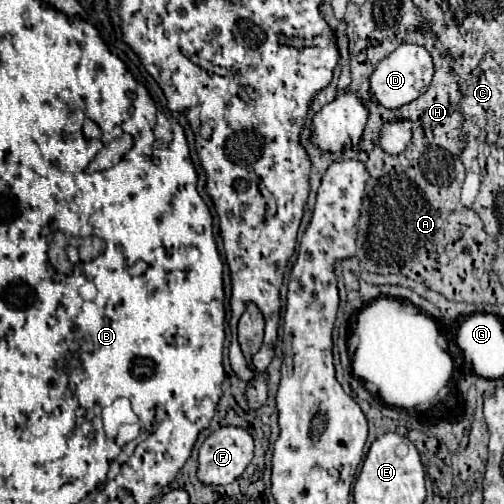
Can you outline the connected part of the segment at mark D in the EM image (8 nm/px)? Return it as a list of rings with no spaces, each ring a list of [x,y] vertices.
[[[400,44],[390,56],[380,60],[374,68],[374,72],[368,76],[368,86],[370,86],[370,98],[384,108],[396,110],[412,100],[416,100],[420,94],[426,92],[430,80],[434,74],[434,64],[432,56],[416,44]]]

